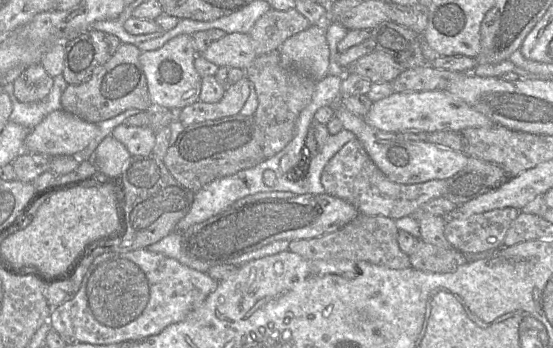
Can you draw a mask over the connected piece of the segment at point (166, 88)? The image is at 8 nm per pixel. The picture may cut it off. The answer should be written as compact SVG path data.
M178 35L156 50L141 51L139 62L147 81L151 104L154 107L181 110L199 100L201 76L195 69L197 52L191 35Z

